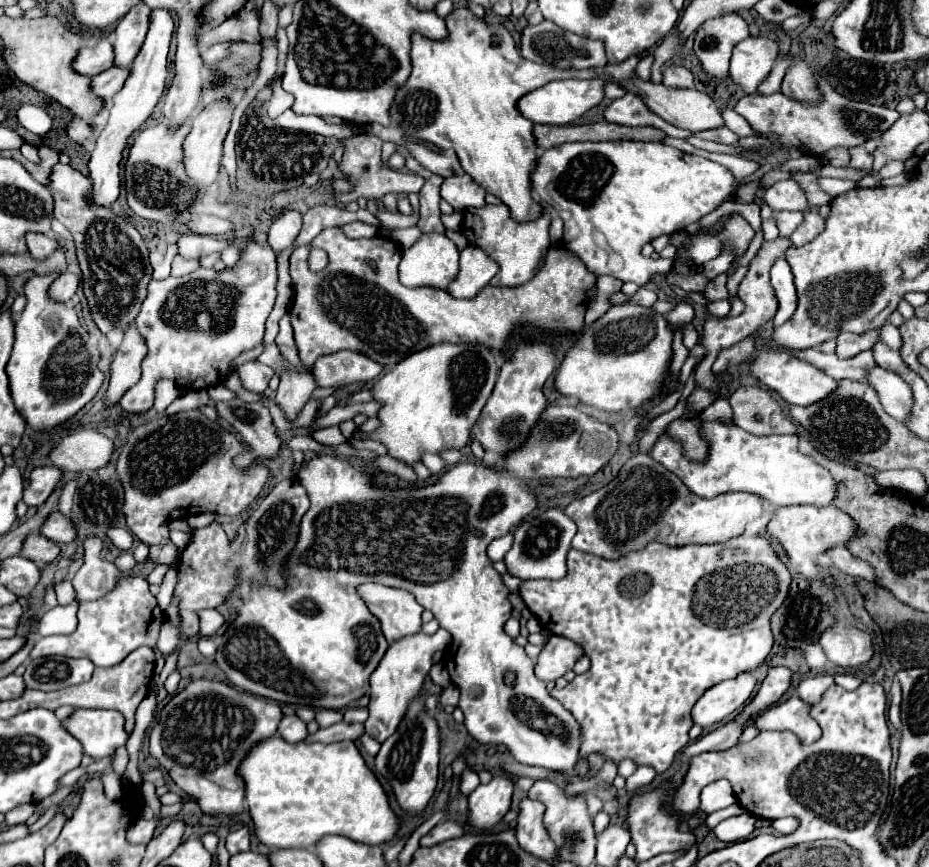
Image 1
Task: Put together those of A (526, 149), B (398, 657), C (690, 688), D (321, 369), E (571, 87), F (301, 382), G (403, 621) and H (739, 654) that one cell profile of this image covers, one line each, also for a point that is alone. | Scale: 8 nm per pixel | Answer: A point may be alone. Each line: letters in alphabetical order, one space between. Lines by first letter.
A
B
C H
D
E
F
G

